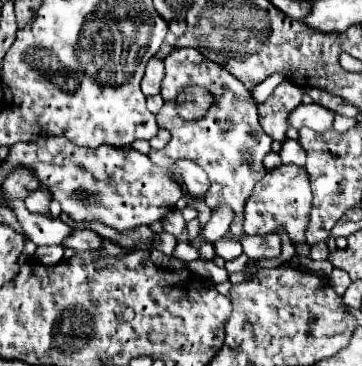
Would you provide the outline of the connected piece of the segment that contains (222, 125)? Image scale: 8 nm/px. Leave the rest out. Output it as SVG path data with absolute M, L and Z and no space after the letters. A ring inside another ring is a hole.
M174 48L164 58L164 64L166 64L166 76L162 80L162 92L160 92L164 98L164 106L156 114L156 120L160 128L166 128L172 134L172 140L161 150L151 150L148 158L153 164L167 168L170 168L178 158L188 158L200 164L206 170L212 184L204 196L204 202L208 206L232 206L234 220L230 224L230 236L242 238L244 204L252 194L254 184L260 178L264 178L266 168L262 160L270 152L270 144L272 144L272 138L266 136L258 124L258 104L240 80L236 80L220 64L208 60L196 48ZM192 84L208 88L214 102L202 118L184 120L178 114L176 98L182 92L182 88Z

